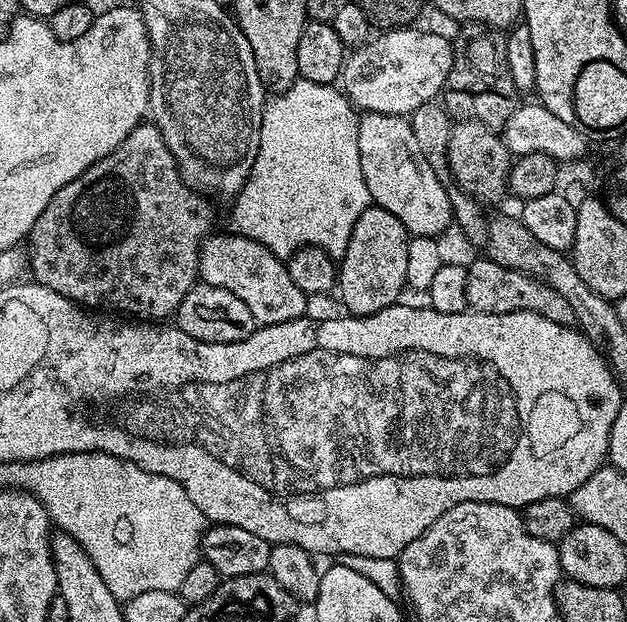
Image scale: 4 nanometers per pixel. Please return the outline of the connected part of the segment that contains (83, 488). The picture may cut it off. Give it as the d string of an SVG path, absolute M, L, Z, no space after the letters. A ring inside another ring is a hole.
M97 451L61 452L59 456L47 456L44 460L29 460L25 463L25 468L27 491L44 503L44 508L57 529L70 533L78 541L84 553L94 562L102 582L106 582L110 594L114 594L117 600L127 602L140 594L145 594L147 591L176 592L185 587L185 581L191 572L191 568L197 564L198 557L202 552L206 518L202 514L202 510L198 510L198 506L194 506L194 502L190 502L190 494L186 494L186 490L178 482L174 482L162 474L154 474L129 460Z

